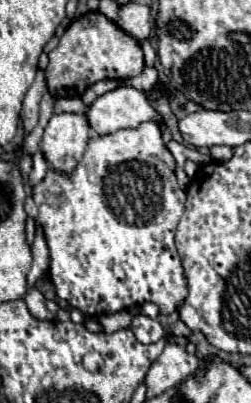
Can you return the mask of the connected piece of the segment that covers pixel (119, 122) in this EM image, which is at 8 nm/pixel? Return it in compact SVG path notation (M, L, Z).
M128 86L114 88L100 96L88 108L88 122L98 134L112 134L124 128L136 128L140 122L160 118L154 108L150 108L144 92Z

